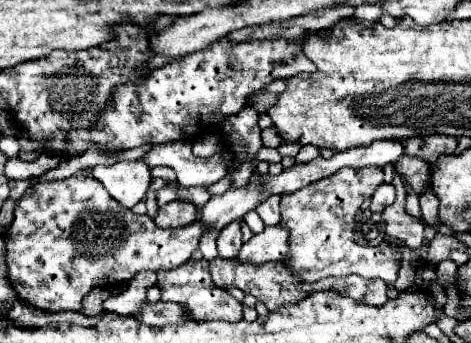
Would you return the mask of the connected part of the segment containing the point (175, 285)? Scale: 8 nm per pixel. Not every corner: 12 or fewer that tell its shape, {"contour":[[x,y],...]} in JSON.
{"contour":[[206,260],[158,274],[162,300],[194,320],[242,320]]}

